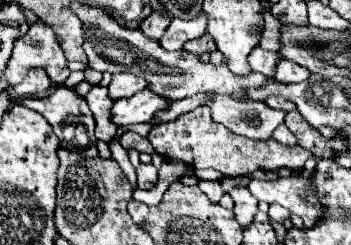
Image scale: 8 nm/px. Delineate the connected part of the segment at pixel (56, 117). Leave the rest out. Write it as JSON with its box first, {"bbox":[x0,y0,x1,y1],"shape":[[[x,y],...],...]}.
{"bbox":[19,84,95,148],"shape":[[[59,84],[53,94],[45,96],[45,98],[39,98],[37,102],[27,102],[27,98],[21,98],[19,100],[23,106],[31,108],[31,110],[37,110],[55,130],[57,138],[63,142],[63,148],[71,148],[73,146],[67,146],[65,138],[63,138],[63,128],[67,124],[71,126],[77,126],[77,124],[83,124],[87,128],[87,134],[91,140],[93,138],[93,128],[95,128],[95,122],[93,122],[93,116],[91,116],[91,110],[85,102],[83,96],[79,96],[75,92],[75,88],[69,88],[65,84]]]}

